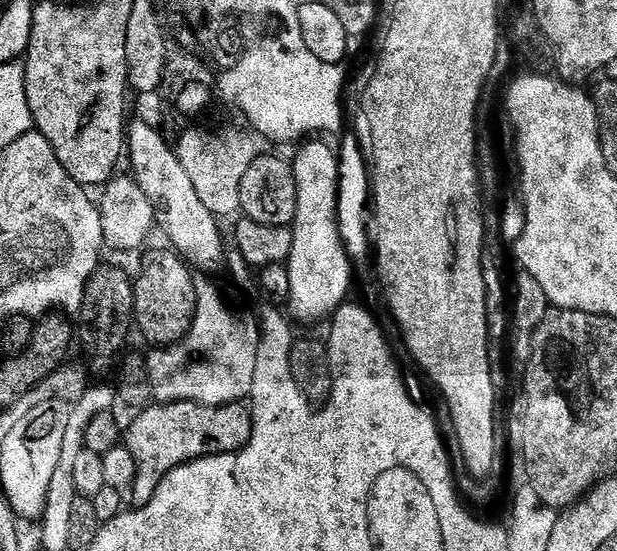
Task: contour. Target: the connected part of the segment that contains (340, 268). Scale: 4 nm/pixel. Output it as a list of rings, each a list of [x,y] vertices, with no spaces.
[[[306,144],[293,156],[297,214],[291,228],[293,250],[285,262],[289,270],[289,309],[290,315],[299,320],[326,321],[348,299],[353,273],[339,233],[339,157],[327,144]]]

